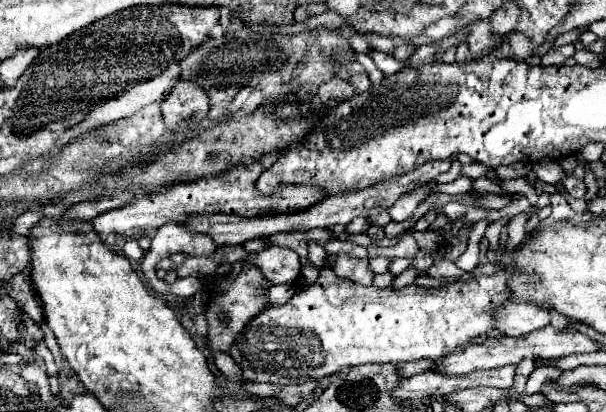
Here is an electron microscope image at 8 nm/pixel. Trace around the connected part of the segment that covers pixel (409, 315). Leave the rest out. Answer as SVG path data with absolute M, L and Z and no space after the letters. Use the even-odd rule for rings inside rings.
M322 269L314 285L300 289L286 305L272 305L262 311L236 339L230 355L244 371L246 381L266 383L304 383L310 379L322 379L338 373L342 367L366 365L366 363L400 363L418 359L440 359L456 347L470 343L476 335L486 335L492 329L492 311L506 299L512 299L508 291L508 271L498 271L488 277L474 277L468 281L444 283L438 289L422 289L416 285L400 289L362 287L348 279L336 277L332 269Z

